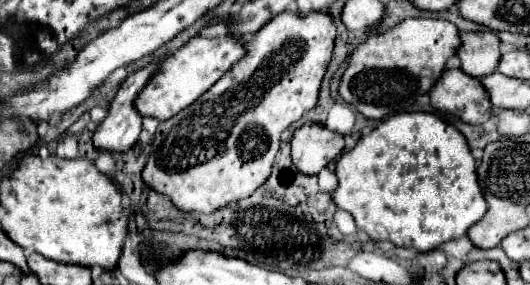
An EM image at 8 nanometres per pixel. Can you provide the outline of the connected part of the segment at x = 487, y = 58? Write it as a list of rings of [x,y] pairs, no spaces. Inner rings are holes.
[[[492,31],[460,33],[460,47],[456,55],[460,59],[460,69],[476,79],[492,73],[500,61],[498,37]]]

